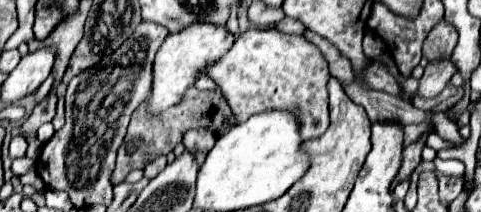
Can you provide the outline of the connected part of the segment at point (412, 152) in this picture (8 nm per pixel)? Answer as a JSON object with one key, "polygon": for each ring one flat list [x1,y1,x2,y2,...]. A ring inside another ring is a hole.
{"polygon":[[429,127,427,132,423,134,423,138,421,140,417,140,415,144,411,144,411,146,407,146,405,150,403,150,403,160,401,160,401,168,399,168,399,172,395,179,391,184,391,192,394,188,403,180,403,178,407,178,417,166,419,166,419,162,422,160,422,148,426,145,427,136,433,132,433,128]]}

